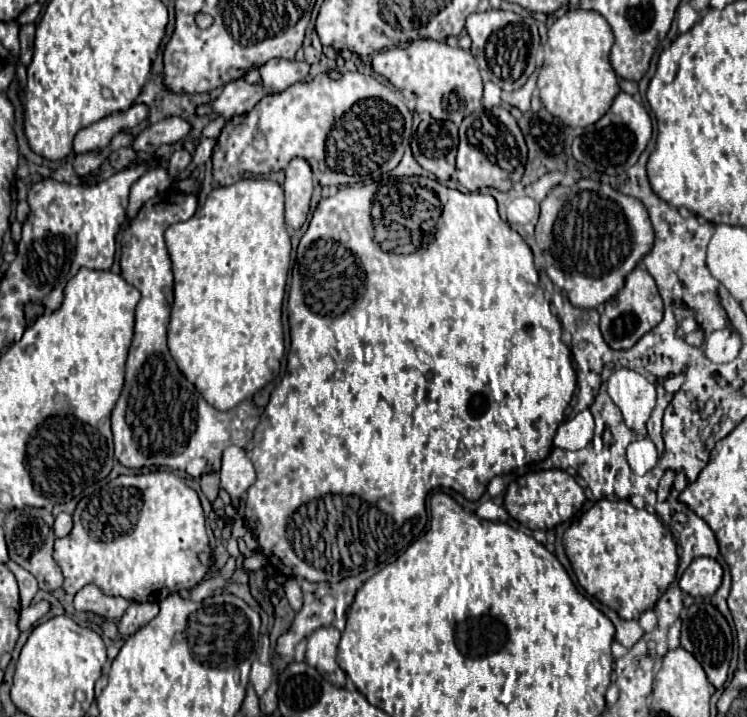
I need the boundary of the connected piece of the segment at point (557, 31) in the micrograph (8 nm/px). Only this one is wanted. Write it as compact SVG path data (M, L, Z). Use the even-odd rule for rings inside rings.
M575 8L553 22L537 80L539 96L547 112L571 128L585 128L595 124L595 120L611 108L611 100L619 94L619 80L609 62L611 46L613 32L597 12Z

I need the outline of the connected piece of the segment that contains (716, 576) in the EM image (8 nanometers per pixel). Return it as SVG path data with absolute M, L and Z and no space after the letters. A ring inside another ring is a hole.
M697 558L691 562L691 566L683 572L679 580L679 588L685 594L691 594L695 598L707 598L717 592L721 586L721 566L713 558Z

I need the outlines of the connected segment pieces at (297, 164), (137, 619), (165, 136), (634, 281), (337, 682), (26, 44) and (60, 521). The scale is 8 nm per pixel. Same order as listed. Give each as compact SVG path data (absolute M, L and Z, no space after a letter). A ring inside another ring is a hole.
M293 158L285 170L285 222L291 228L301 228L307 220L309 200L313 194L313 172L307 160Z
M133 602L127 608L127 612L123 614L123 618L119 622L119 630L129 636L129 634L137 632L143 624L147 624L149 620L153 620L157 614L159 614L159 606L155 602L147 602L147 604Z
M181 116L168 117L154 125L151 125L133 142L135 152L153 152L162 144L175 144L181 138L185 138L191 132L191 124Z
M641 264L625 278L623 288L605 302L605 312L601 314L601 332L605 342L615 350L631 348L645 332L655 328L659 320L663 318L663 300L659 296L659 290L655 286L653 276L643 268Z
M335 626L319 628L307 638L307 664L317 668L333 686L345 686L345 672L337 664L337 644L341 632Z
M25 24L21 26L19 32L19 40L21 40L21 64L27 66L31 62L33 56L33 42L35 42L35 24Z
M61 512L57 518L55 518L55 536L57 538L63 538L63 536L67 536L69 532L71 532L71 528L73 528L73 520L71 520L71 514L67 514L67 512Z

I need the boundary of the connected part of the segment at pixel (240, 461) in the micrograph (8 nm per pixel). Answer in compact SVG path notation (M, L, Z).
M229 446L223 452L223 466L219 474L221 488L227 490L231 498L239 498L255 482L255 468L247 454L237 446Z

